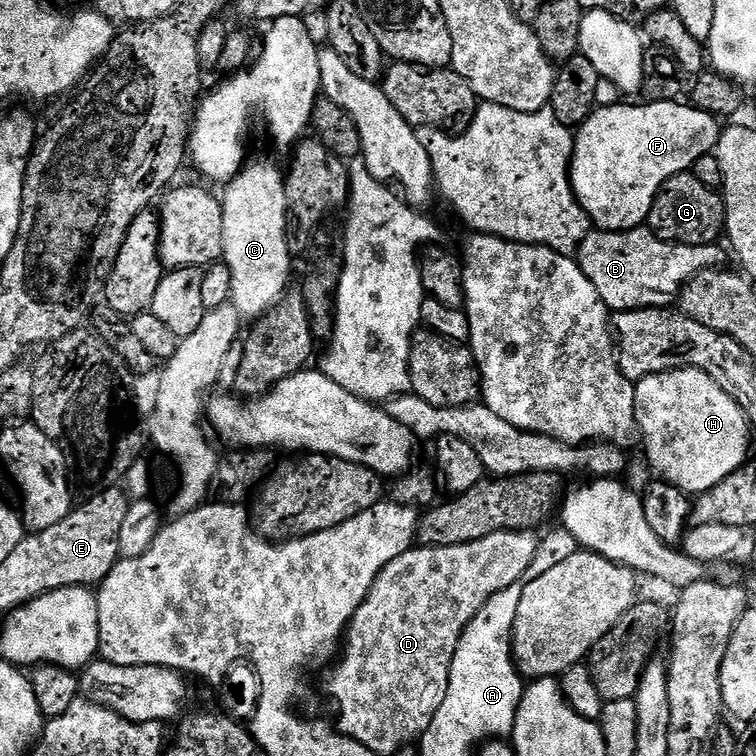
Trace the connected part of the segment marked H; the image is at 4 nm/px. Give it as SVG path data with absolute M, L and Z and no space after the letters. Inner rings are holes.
M675 368L669 372L652 372L646 378L635 381L635 386L636 427L642 437L642 444L644 440L644 452L648 455L648 460L652 463L653 470L657 472L655 475L659 479L667 480L669 484L689 494L699 494L718 486L718 482L730 478L730 474L734 474L739 468L743 468L748 463L750 459L750 453L748 453L748 431L750 431L748 415L738 406L738 402L734 397L726 394L726 390L722 390L722 386L718 386L718 382L714 382L714 378L710 378L710 374L706 374L697 368Z

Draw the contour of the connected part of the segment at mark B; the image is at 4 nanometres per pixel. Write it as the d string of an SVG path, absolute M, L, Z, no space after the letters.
M641 226L625 232L589 231L580 244L580 269L594 282L605 306L613 313L639 308L666 308L675 305L684 287L699 272L719 269L725 262L719 243L674 244L663 240L651 228Z

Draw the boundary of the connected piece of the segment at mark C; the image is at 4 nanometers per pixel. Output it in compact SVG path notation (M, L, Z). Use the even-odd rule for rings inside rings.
M252 164L241 168L240 175L234 177L223 193L224 205L224 255L223 263L227 264L232 275L231 301L240 311L241 317L261 318L284 299L289 291L288 275L292 272L292 256L288 253L288 236L290 237L290 221L288 219L288 203L284 189L283 171L272 164Z

